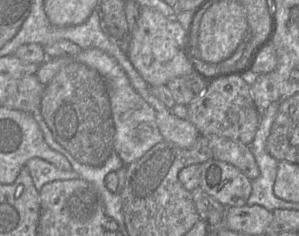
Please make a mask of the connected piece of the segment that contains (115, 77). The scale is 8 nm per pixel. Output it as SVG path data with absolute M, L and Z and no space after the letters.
M85 48L75 56L47 58L39 65L35 75L42 84L47 85L62 67L73 61L96 69L104 77L115 123L113 148L126 166L140 159L153 146L164 140L156 123L155 109L136 92L122 66L107 52L98 48Z

